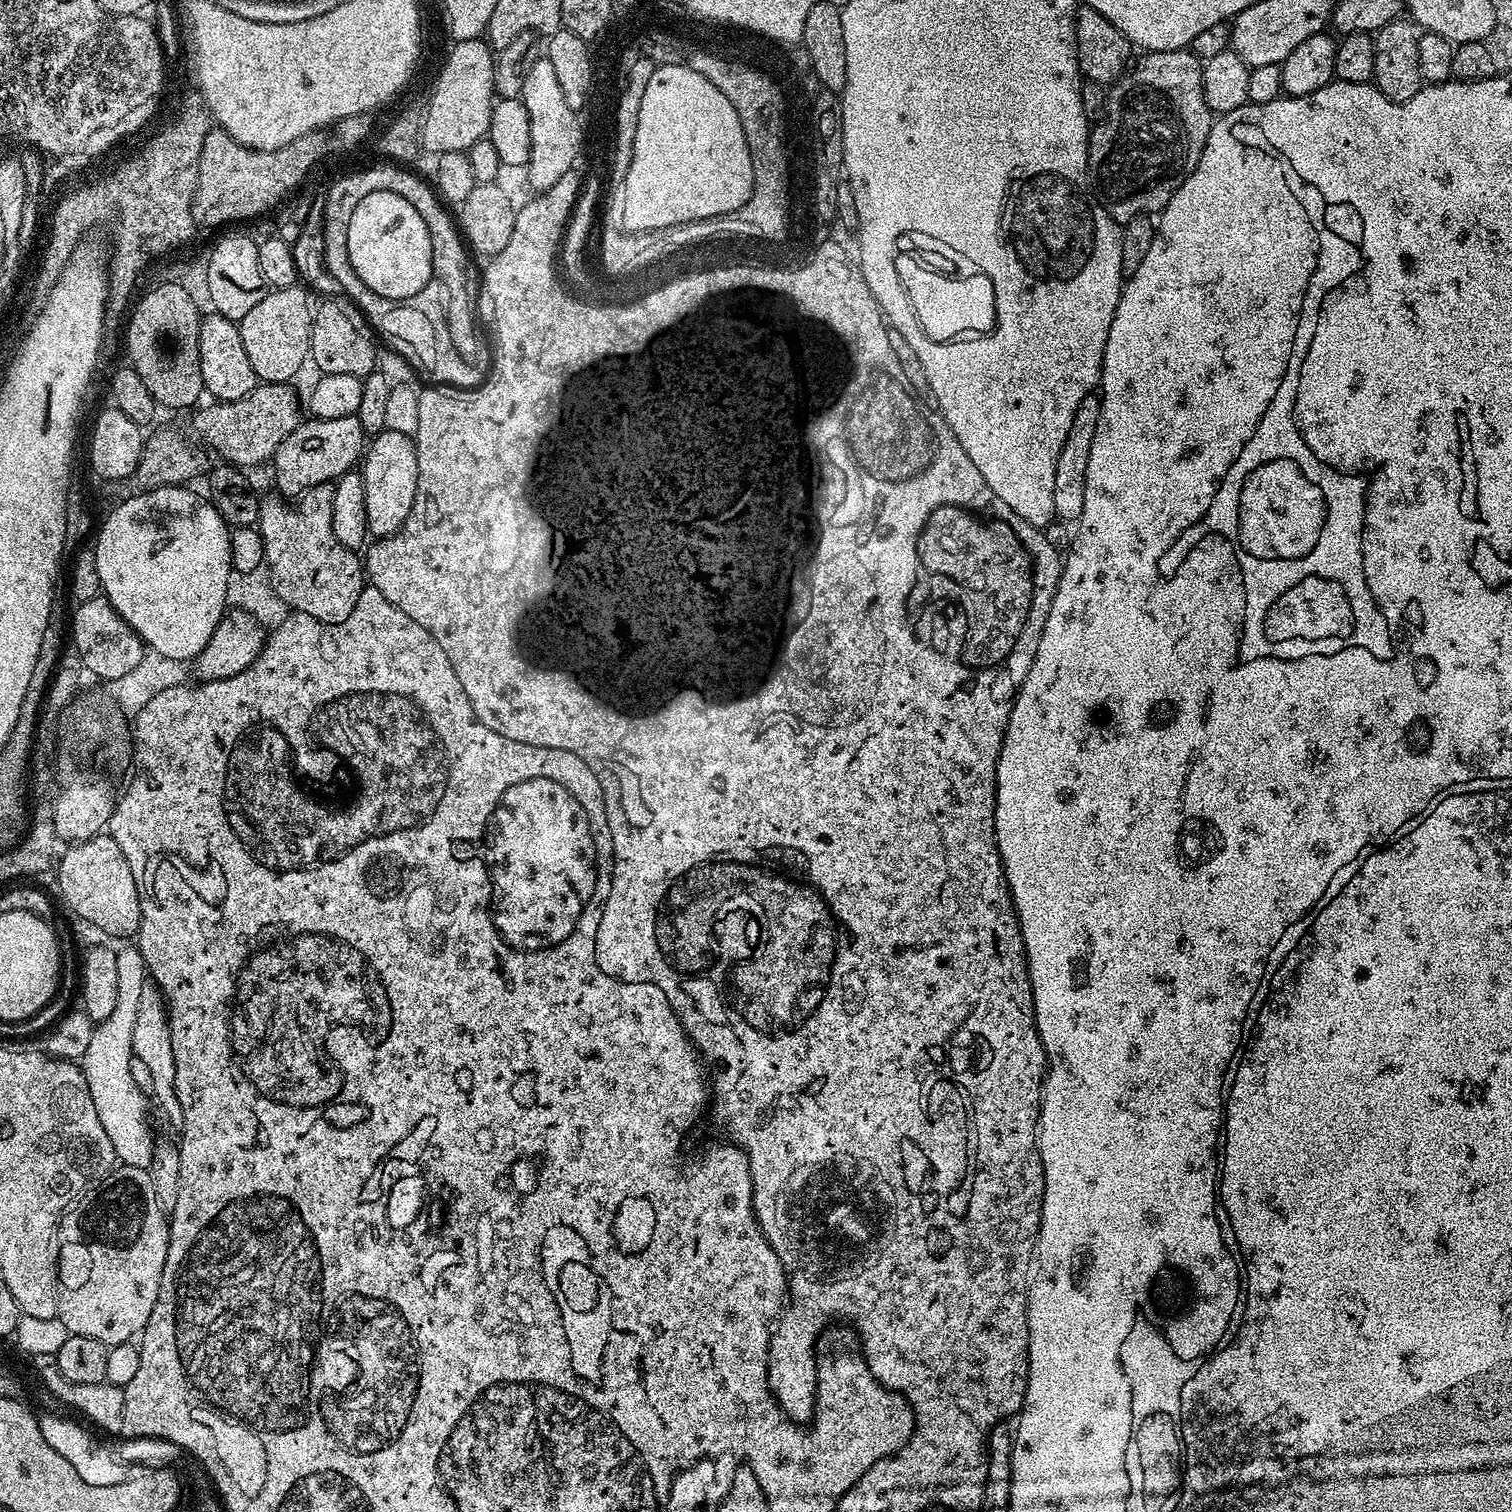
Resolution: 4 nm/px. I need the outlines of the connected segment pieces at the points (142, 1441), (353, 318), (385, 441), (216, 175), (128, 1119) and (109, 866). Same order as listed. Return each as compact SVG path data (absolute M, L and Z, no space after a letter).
M52 1412L41 1413L38 1418L39 1430L51 1447L58 1454L62 1455L72 1466L75 1473L88 1486L110 1486L118 1485L124 1478L122 1468L126 1467L130 1461L140 1464L140 1468L152 1471L154 1469L173 1469L181 1458L184 1458L184 1451L176 1443L169 1439L156 1439L153 1436L134 1436L127 1442L126 1446L120 1446L112 1442L107 1445L96 1440L91 1429L78 1428L77 1424L70 1418L61 1418L60 1415Z
M325 299L325 304L315 309L312 318L311 363L316 363L317 373L320 374L350 374L361 378L369 376L378 368L376 344L372 341L373 333L370 331L369 321L367 324L363 314L356 309L355 299L338 299Z
M387 430L375 433L362 456L362 475L369 537L393 536L402 522L406 522L406 514L410 514L410 506L414 506L414 494L418 490L415 439Z
M211 127L202 143L198 161L197 188L192 200L193 218L201 229L216 228L231 220L252 220L270 211L303 182L308 171L323 156L338 151L346 141L347 133L341 133L334 138L298 138L280 149L254 150L230 138L223 128Z
M132 946L132 948L119 949L116 952L116 961L118 962L118 1003L114 1006L114 1010L110 1014L110 1018L99 1021L96 1024L96 1029L94 1034L90 1038L90 1047L86 1049L86 1054L84 1055L82 1061L82 1067L84 1069L84 1077L86 1078L86 1086L90 1086L90 1098L94 1098L94 1110L98 1110L98 1118L102 1122L103 1128L106 1129L106 1138L110 1138L110 1146L114 1146L114 1154L116 1155L117 1161L123 1166L134 1166L135 1168L143 1168L145 1170L151 1168L152 1166L152 1155L156 1149L156 1144L154 1139L152 1140L152 1128L148 1125L148 1104L150 1108L150 1100L146 1095L145 1089L142 1087L140 1089L140 1084L136 1081L136 1076L132 1073L132 1068L134 1069L134 1057L132 1054L132 1039L134 1038L134 1018L138 1014L138 998L142 998L142 986L146 983L146 969L144 966L144 959L140 953L139 947Z
M101 834L65 848L68 849L65 852L63 849L55 872L69 910L108 936L135 937L140 931L142 906L134 882L134 870L130 870L130 862L126 862L126 854L122 854L118 842L114 842L112 836Z

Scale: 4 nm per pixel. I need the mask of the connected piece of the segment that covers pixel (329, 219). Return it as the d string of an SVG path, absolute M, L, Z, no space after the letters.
M392 162L382 163L384 164L364 168L340 177L324 194L325 206L321 224L324 267L327 273L336 280L339 289L352 298L358 296L357 292L360 291L361 282L353 270L353 264L349 258L349 224L355 207L370 193L386 190L388 193L398 194L399 197L405 198L410 206L414 206L414 210L417 210L422 217L422 222L426 224L426 230L430 237L431 260L436 258L436 212L443 212L446 206L429 181L427 184L418 175L408 171L407 167Z

